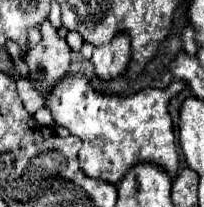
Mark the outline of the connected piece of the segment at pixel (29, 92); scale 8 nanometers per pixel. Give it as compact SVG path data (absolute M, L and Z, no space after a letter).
M25 78L17 80L16 85L21 102L23 102L23 106L25 106L25 110L27 110L29 114L35 114L35 112L43 106L43 96L41 96L37 90L33 90L31 82L25 80Z

